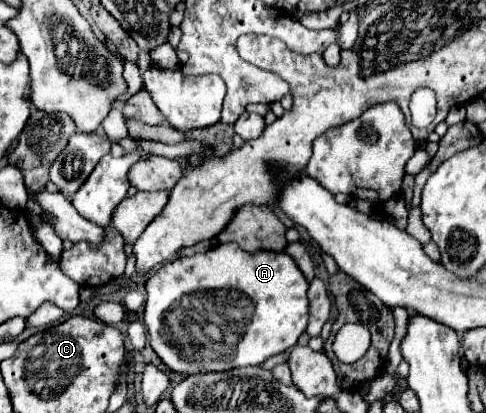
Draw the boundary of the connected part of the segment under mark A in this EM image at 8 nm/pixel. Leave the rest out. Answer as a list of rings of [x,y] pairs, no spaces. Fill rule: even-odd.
[[[222,243],[206,253],[180,257],[166,263],[148,279],[146,289],[144,323],[150,335],[150,347],[162,363],[170,371],[182,375],[182,379],[204,371],[230,371],[234,367],[262,365],[268,357],[280,355],[294,347],[308,325],[308,281],[294,259],[284,251],[260,249],[248,253],[236,243]],[[216,289],[232,291],[232,297],[234,293],[240,293],[240,299],[246,299],[248,315],[244,317],[244,327],[240,327],[242,331],[230,325],[208,325],[206,335],[218,341],[204,343],[204,327],[190,327],[190,321],[186,321],[190,317],[188,297],[196,291]]]

